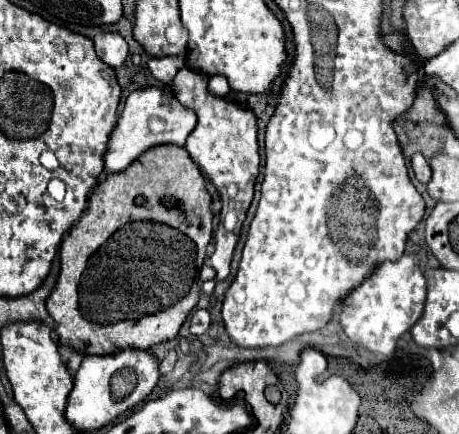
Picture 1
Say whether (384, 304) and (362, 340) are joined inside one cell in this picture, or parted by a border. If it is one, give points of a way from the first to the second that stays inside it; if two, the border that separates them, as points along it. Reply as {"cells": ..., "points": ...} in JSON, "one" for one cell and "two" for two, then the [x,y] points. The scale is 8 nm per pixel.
{"cells":"one","points":[[364,336]]}

